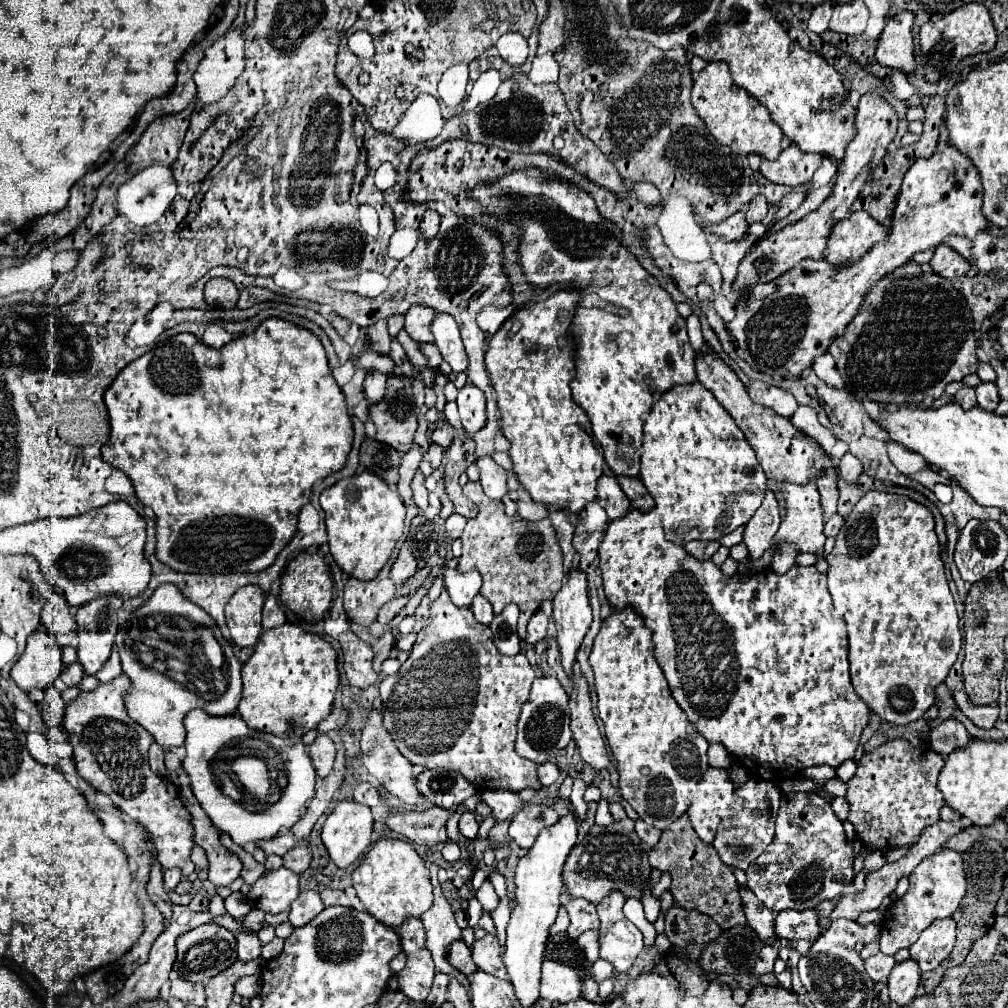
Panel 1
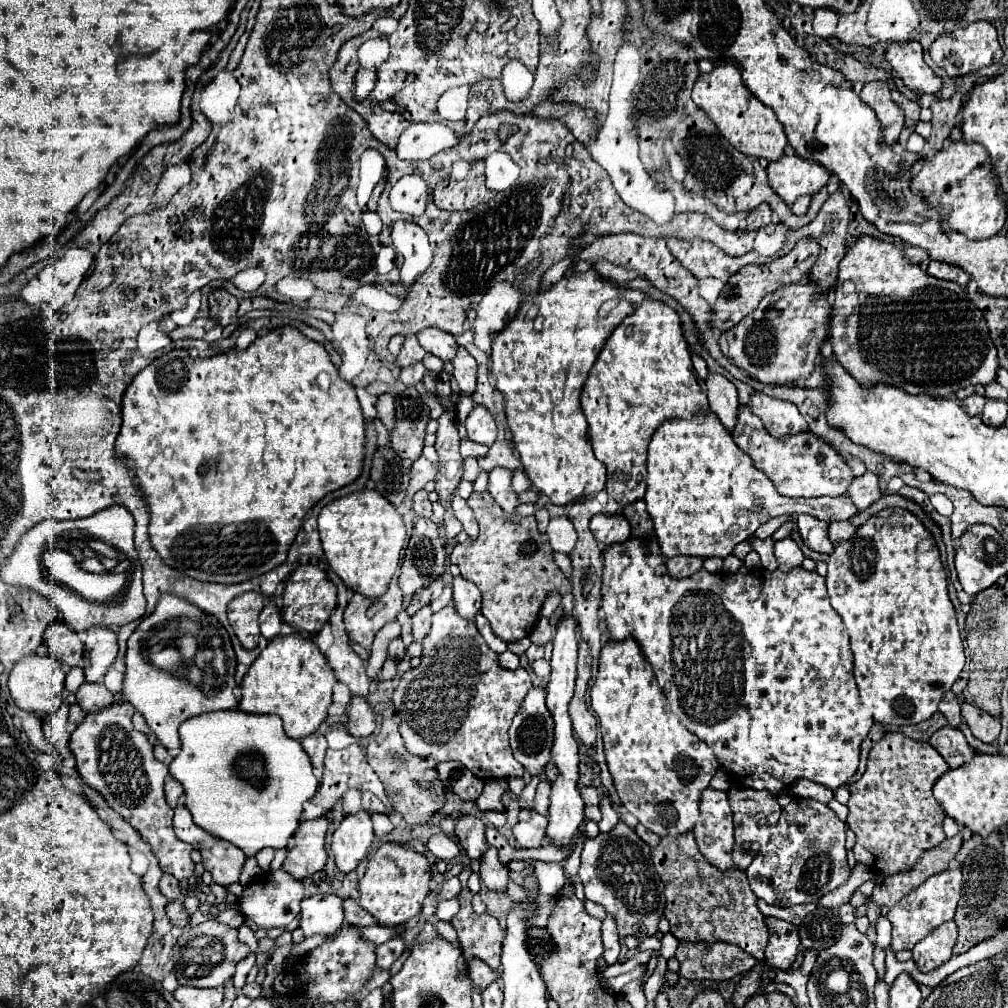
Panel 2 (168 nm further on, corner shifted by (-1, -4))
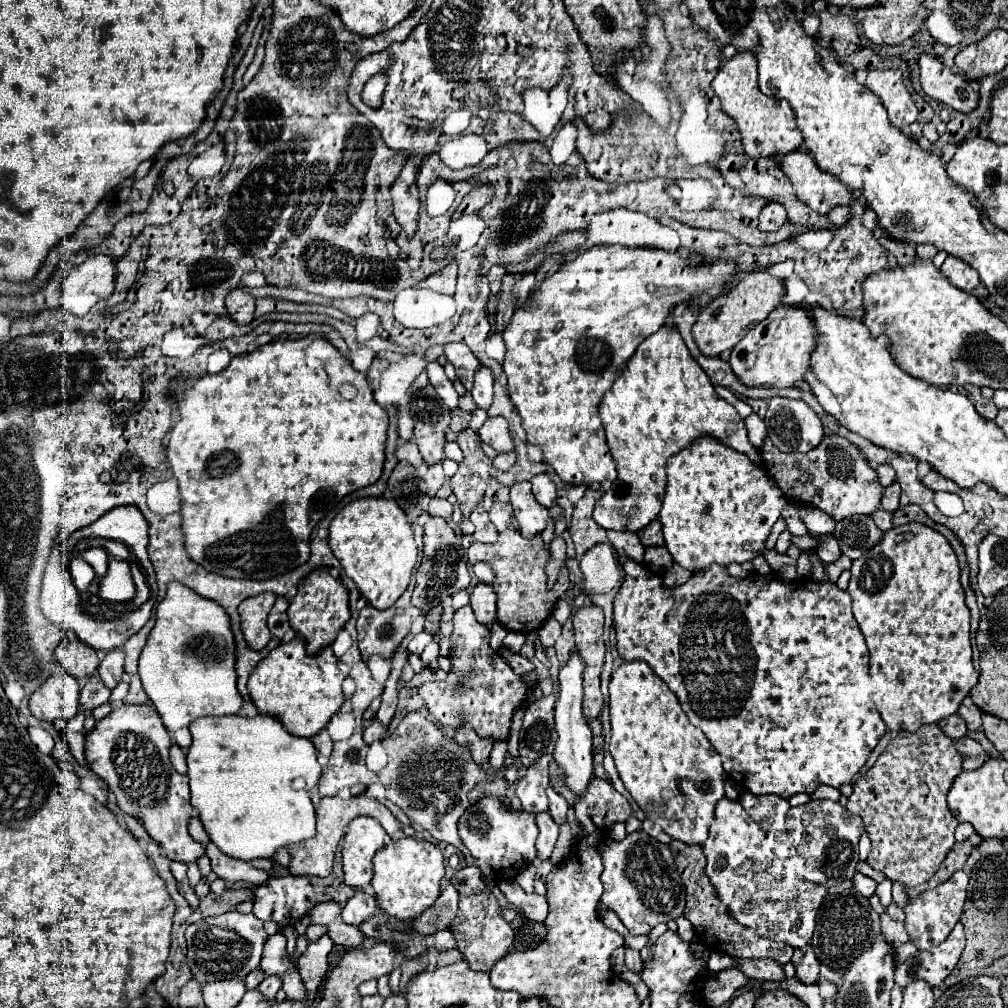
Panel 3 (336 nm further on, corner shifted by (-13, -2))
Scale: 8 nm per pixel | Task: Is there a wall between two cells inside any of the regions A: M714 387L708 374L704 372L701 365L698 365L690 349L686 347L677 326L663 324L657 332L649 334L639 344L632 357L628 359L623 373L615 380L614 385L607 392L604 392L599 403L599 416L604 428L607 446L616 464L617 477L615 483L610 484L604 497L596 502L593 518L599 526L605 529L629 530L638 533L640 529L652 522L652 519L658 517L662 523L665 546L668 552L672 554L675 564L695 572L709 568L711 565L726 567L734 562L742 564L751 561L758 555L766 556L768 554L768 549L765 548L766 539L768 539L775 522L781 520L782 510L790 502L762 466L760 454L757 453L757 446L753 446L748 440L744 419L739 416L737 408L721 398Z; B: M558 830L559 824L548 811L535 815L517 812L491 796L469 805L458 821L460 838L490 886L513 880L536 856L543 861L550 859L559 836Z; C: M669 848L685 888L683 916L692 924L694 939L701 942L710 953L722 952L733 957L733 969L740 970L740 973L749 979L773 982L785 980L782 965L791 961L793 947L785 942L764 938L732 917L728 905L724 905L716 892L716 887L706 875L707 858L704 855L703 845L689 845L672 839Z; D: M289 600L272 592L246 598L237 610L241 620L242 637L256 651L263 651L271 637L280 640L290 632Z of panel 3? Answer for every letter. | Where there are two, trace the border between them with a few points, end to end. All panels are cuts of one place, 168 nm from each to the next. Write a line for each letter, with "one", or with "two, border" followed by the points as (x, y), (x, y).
A: two, border (761, 465), (715, 437), (700, 435), (666, 459), (666, 483), (657, 516)
B: two, border (535, 815), (534, 820), (538, 833), (534, 844), (537, 855)
C: two, border (733, 957), (769, 957), (781, 965)
D: two, border (277, 596), (267, 616), (267, 628), (271, 636)

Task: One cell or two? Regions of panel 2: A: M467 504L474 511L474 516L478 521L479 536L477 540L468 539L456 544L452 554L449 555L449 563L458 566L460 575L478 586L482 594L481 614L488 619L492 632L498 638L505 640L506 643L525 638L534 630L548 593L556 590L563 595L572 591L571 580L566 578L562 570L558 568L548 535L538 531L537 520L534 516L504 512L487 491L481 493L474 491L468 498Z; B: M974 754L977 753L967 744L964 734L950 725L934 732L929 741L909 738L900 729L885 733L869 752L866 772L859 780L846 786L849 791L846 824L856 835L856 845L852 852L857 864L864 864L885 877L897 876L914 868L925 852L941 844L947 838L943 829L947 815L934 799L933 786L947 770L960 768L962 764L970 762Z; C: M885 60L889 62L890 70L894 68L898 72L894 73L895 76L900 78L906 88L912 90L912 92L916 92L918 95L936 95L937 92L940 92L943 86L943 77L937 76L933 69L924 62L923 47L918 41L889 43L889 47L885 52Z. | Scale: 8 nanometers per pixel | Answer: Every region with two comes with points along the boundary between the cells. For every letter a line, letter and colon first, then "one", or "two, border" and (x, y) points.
A: one
B: two, border (929, 741), (940, 755), (949, 768)
C: one

